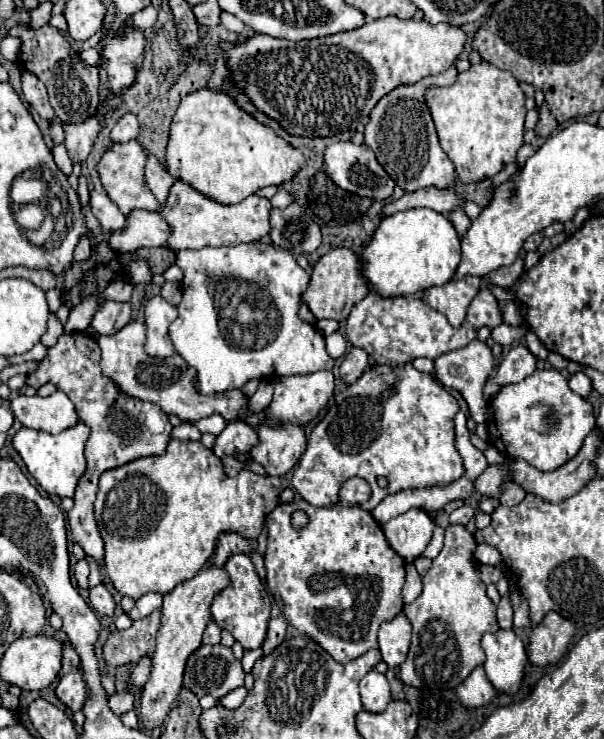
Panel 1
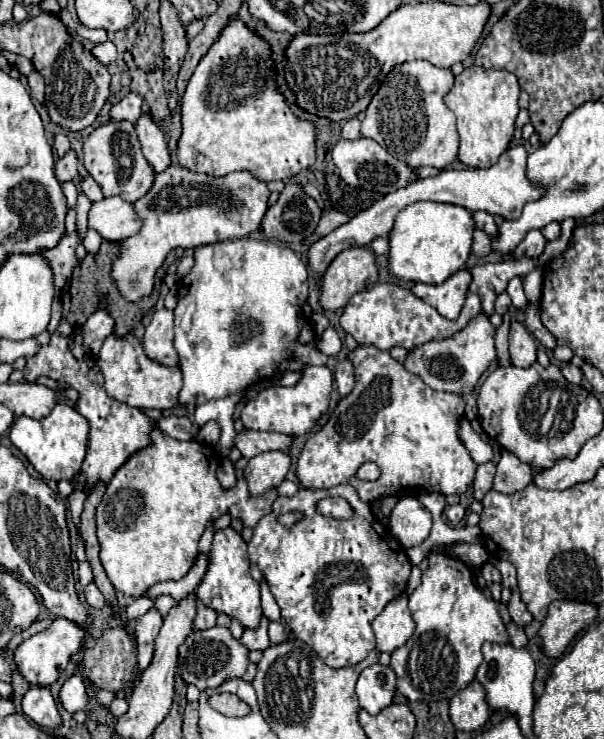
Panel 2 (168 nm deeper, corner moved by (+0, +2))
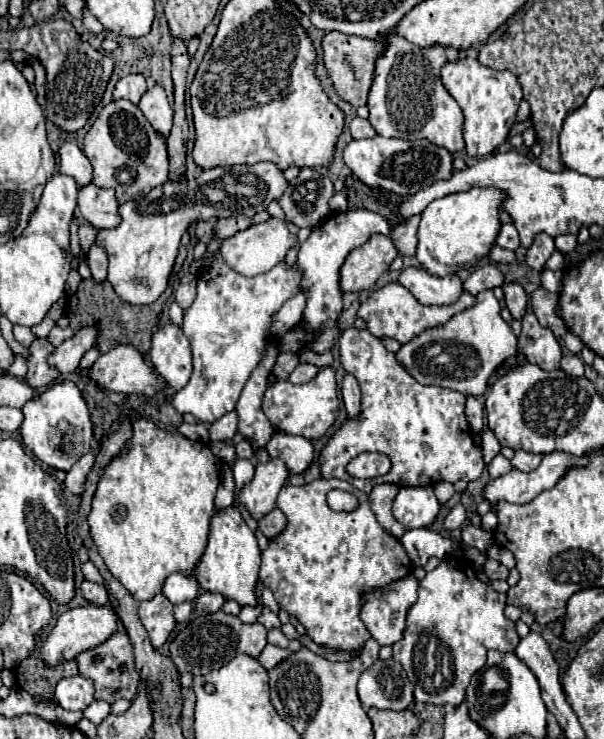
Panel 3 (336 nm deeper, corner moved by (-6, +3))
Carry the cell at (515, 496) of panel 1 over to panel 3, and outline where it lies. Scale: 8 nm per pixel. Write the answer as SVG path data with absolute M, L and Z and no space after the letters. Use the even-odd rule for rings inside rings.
M516 450L514 456L512 456L512 468L520 470L520 472L532 472L538 468L542 456L540 454L530 454L530 452L524 452L524 450Z

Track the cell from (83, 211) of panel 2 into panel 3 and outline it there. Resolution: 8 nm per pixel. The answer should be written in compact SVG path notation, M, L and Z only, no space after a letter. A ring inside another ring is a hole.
M82 224L78 228L78 238L80 238L80 244L82 244L84 252L88 252L90 244L96 240L96 234L98 234L98 230L94 226L90 226L90 224Z

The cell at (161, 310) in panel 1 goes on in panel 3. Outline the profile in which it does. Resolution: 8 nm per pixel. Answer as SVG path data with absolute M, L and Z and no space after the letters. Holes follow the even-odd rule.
M170 322L158 328L158 332L152 336L150 360L156 372L170 382L170 388L180 390L186 386L192 374L192 352L180 326Z

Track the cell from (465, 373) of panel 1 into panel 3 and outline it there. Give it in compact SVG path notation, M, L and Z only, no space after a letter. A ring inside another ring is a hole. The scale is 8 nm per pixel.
M492 290L476 296L478 304L462 314L456 314L446 326L426 330L418 338L402 344L396 358L420 382L450 388L464 396L480 396L486 392L490 374L516 352L516 336L508 322L500 316L500 302Z

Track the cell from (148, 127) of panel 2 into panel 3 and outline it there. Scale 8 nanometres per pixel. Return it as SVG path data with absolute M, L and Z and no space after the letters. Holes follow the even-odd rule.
M154 86L152 90L148 90L142 100L140 100L140 110L146 116L146 120L152 124L152 128L160 134L160 136L170 136L172 130L172 106L166 98L166 92L162 86Z

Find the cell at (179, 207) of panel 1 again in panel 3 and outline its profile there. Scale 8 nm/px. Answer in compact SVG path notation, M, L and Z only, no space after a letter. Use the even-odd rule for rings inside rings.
M272 162L252 166L228 166L204 170L198 178L178 178L156 186L150 194L124 202L120 206L122 224L114 230L98 230L96 242L108 252L108 280L116 294L130 304L152 304L168 286L168 276L174 268L180 238L194 222L210 218L252 218L266 210L266 204L278 200L286 190L282 172ZM164 200L176 200L178 210L162 212Z

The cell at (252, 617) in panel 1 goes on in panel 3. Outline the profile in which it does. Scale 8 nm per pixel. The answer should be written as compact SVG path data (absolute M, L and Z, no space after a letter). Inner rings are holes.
M236 506L226 508L220 514L214 514L210 520L210 540L206 546L200 564L196 566L198 584L206 592L218 592L226 600L234 600L238 606L258 606L256 582L260 568L260 548L254 532L246 526Z

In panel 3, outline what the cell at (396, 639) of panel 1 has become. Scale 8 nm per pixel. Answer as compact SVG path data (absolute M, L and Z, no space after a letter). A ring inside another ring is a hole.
M410 574L410 578L392 582L366 596L360 618L380 646L392 646L404 638L406 616L416 602L416 590L418 580Z

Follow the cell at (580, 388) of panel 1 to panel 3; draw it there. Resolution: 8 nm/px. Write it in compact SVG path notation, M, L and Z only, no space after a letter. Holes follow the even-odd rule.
M574 354L564 356L560 368L566 370L566 374L570 374L570 376L584 376L584 362L582 362L582 358L578 358Z

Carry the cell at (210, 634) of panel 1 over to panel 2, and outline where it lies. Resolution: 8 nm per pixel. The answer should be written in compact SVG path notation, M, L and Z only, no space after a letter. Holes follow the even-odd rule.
M198 603L194 629L210 629L214 625L216 625L216 611L212 611L210 607L204 607L202 603Z

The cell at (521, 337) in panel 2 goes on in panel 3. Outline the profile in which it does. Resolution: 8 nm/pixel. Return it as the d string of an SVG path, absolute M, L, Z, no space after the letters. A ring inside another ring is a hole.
M506 282L504 296L506 296L506 306L508 306L512 318L522 320L526 314L526 306L528 306L528 296L526 296L524 288L520 284L508 284Z

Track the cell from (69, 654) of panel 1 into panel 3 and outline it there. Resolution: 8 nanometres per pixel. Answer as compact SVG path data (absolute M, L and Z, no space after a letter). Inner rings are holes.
M30 656L16 668L16 684L37 701L42 699L54 701L54 689L60 678L68 678L74 674L78 674L78 666L74 660L64 662L54 670L46 670L46 666L42 666L42 662L38 662L36 656Z

